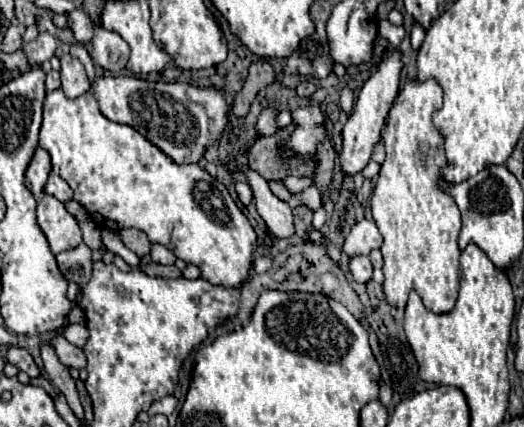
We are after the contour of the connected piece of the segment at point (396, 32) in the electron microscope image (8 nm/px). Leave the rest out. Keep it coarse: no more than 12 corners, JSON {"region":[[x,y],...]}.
{"region":[[388,20],[378,22],[378,35],[393,47],[399,47],[406,36],[403,26]]}

